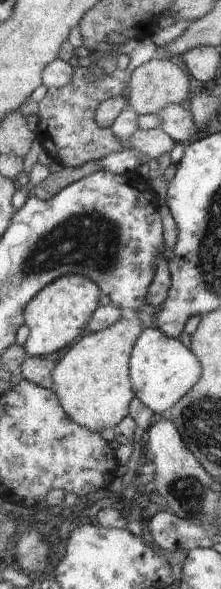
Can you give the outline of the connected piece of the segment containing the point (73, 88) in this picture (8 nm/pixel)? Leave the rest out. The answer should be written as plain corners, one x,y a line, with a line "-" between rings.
77,66
73,70
74,76
68,84
58,88
50,87
46,96
38,102
39,120
46,122
46,132
51,135
56,148
60,148
45,149
45,152
64,167
79,167
124,150
112,130
100,128
95,121
96,109
103,100
126,93
124,82
113,75
106,75
101,81
92,81
86,67

